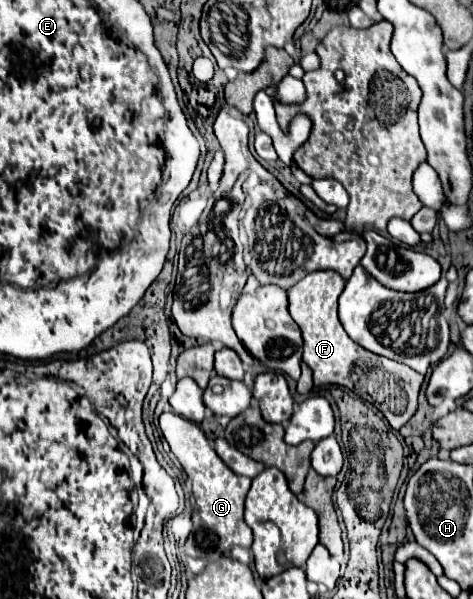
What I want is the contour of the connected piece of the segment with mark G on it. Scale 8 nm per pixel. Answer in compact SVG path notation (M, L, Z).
M164 412L160 416L160 430L172 450L172 454L182 464L186 476L192 480L194 510L192 510L192 532L184 544L184 552L192 558L214 560L218 552L230 552L232 546L250 548L252 530L244 522L244 500L250 490L250 480L234 474L214 452L210 442L198 424L174 414Z

